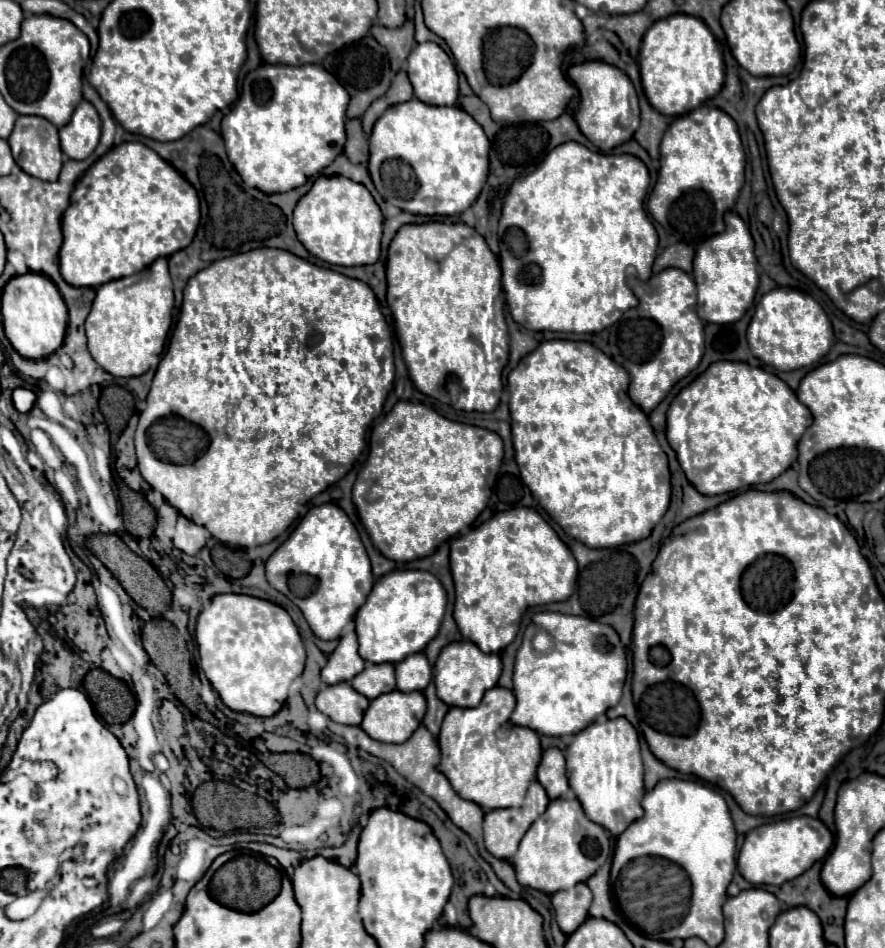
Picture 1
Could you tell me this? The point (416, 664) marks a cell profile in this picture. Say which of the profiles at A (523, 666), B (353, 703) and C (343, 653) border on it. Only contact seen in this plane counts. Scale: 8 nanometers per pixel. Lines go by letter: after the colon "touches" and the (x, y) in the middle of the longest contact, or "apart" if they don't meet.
A: apart
B: apart
C: apart

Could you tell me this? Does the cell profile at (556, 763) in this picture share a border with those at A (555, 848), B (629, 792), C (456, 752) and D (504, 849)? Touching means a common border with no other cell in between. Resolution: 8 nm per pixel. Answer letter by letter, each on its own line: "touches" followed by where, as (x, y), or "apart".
A: touches (561, 797)
B: touches (566, 773)
C: touches (539, 763)
D: touches (543, 789)

